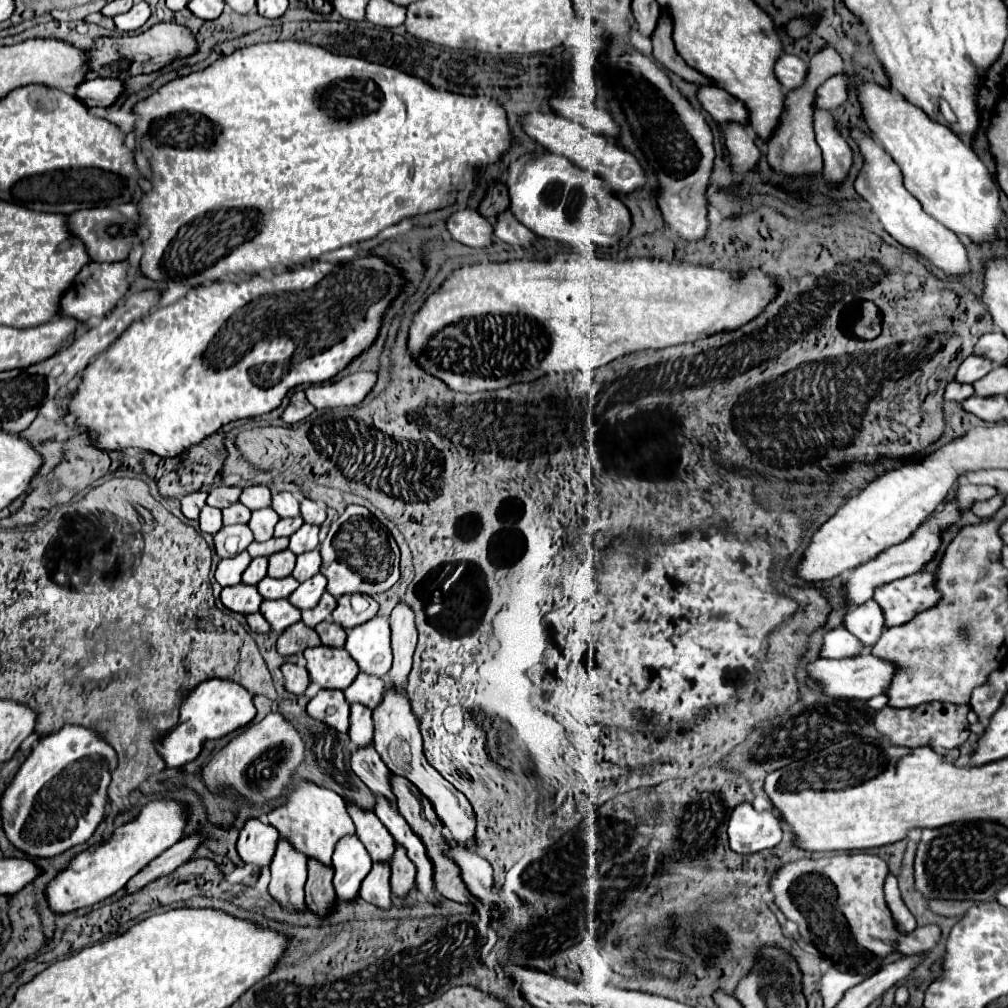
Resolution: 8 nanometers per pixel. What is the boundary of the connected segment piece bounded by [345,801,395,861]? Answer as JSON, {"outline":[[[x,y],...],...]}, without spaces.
{"outline":[[[345,801],[345,807],[355,823],[357,837],[361,839],[373,861],[389,861],[395,849],[395,841],[391,833],[381,825],[381,821],[377,821],[377,815],[369,809],[357,809],[357,805],[349,805],[349,801]]]}

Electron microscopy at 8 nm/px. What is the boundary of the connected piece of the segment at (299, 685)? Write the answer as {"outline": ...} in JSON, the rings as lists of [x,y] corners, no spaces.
{"outline":[[[295,663],[281,665],[281,673],[285,677],[285,689],[295,695],[303,695],[309,685],[309,673],[305,667],[299,667]]]}

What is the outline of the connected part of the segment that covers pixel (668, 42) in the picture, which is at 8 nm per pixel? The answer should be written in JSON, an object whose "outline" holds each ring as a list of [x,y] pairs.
{"outline":[[[661,9],[661,17],[657,23],[657,29],[651,33],[651,41],[653,41],[653,57],[663,63],[671,73],[675,73],[681,79],[687,81],[697,81],[697,83],[711,83],[707,77],[703,77],[701,73],[697,73],[695,69],[691,69],[675,51],[675,43],[673,43],[673,19],[669,15],[669,11]]]}

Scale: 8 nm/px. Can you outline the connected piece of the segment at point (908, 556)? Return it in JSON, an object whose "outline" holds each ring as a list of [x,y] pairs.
{"outline":[[[961,483],[959,491],[957,491],[957,499],[955,501],[949,501],[947,505],[939,507],[933,517],[929,517],[929,521],[925,521],[915,533],[913,537],[909,537],[907,541],[899,543],[899,545],[893,545],[889,549],[885,549],[883,553],[879,553],[875,559],[855,567],[849,575],[847,575],[847,583],[845,583],[845,591],[847,591],[847,597],[853,605],[861,605],[865,601],[869,601],[873,597],[873,591],[879,587],[879,585],[885,585],[887,581],[895,581],[895,579],[901,579],[901,577],[909,577],[917,571],[923,569],[925,563],[929,563],[935,555],[935,551],[939,549],[941,545],[941,531],[947,529],[949,525],[953,525],[957,519],[959,519],[959,511],[961,509],[969,509],[973,501],[985,501],[985,499],[991,499],[997,495],[997,489],[993,489],[991,485],[983,485],[983,493],[979,493],[979,485],[971,485],[971,483]]]}

